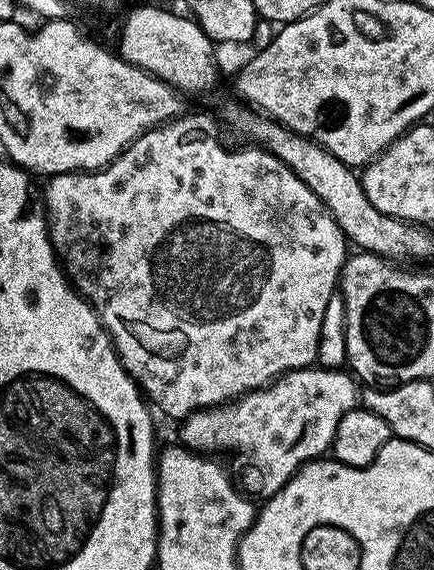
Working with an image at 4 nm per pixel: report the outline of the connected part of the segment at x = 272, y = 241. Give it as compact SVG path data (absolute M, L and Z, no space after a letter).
M190 114L184 117L177 116L171 122L147 130L103 170L51 175L47 179L48 191L45 189L42 194L52 247L69 282L92 303L112 339L116 355L145 399L154 406L156 402L155 409L160 409L166 417L177 420L189 418L195 410L206 406L234 402L251 390L261 390L291 370L309 369L320 354L322 316L326 316L326 304L330 304L330 296L337 293L344 263L350 257L350 243L332 213L282 160L274 157L269 150L261 150L254 145L244 148L248 150L227 150L220 143L220 130L210 115Z

